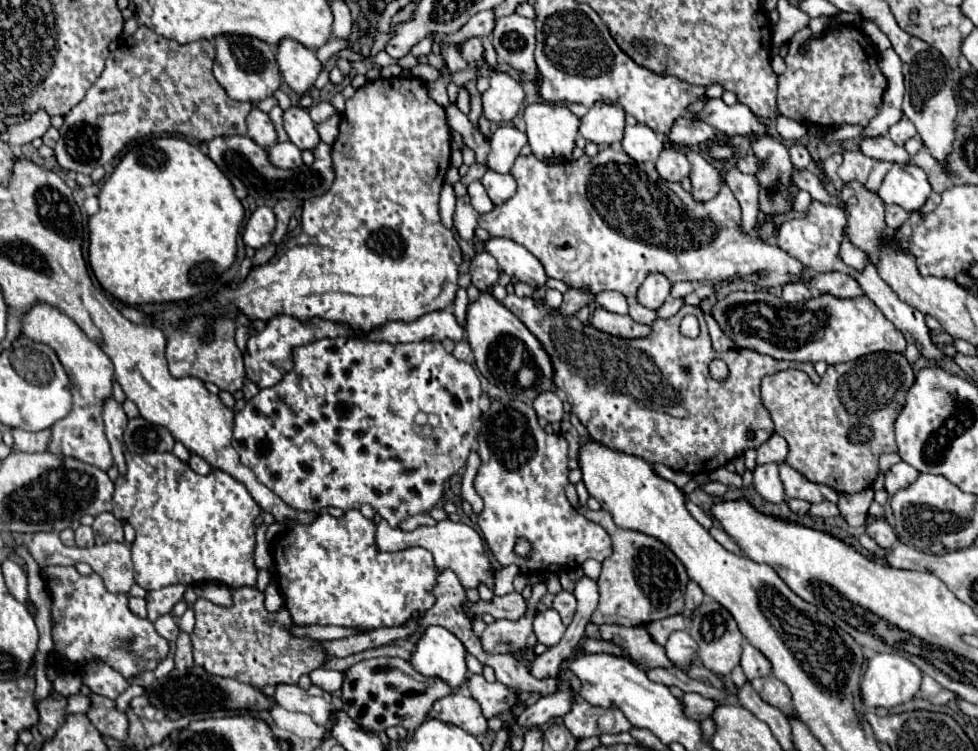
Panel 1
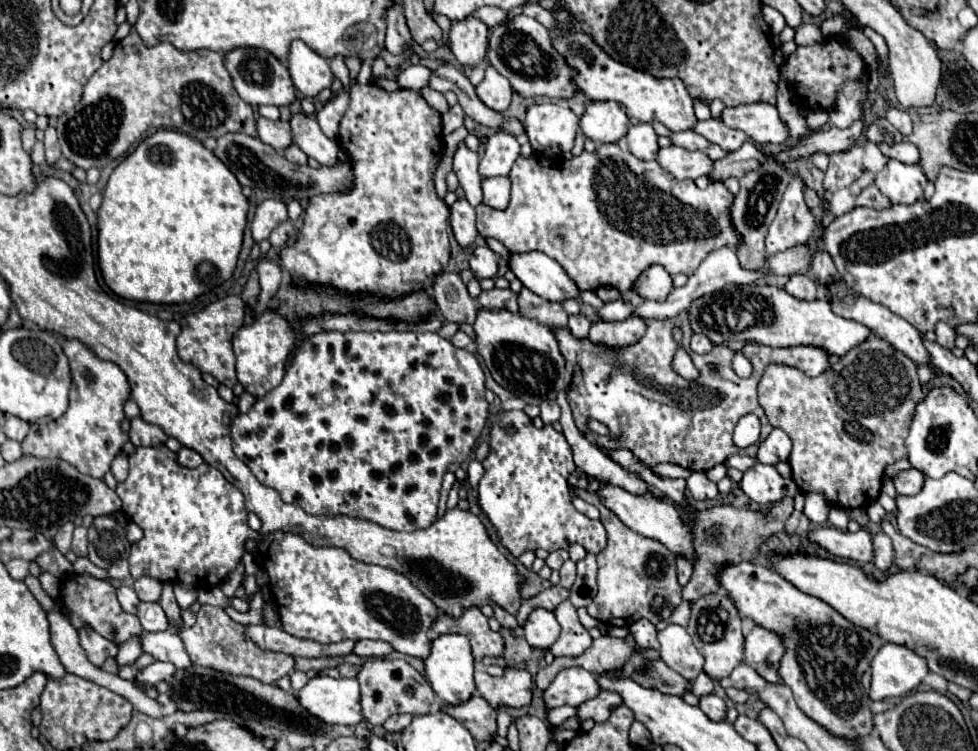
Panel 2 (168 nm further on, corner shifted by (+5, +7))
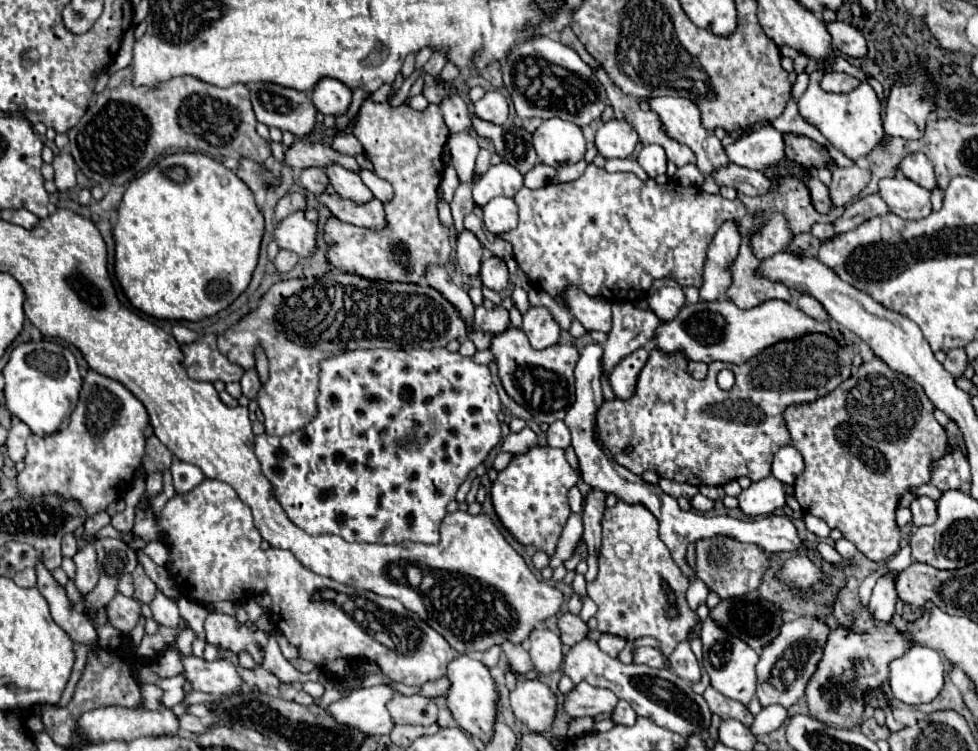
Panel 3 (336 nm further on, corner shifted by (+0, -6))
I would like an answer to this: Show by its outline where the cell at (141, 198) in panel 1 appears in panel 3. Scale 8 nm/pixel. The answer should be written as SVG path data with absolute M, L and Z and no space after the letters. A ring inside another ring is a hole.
M174 153L174 155L166 155L152 169L148 169L138 179L134 179L128 185L128 189L124 191L124 197L122 197L120 205L118 205L118 223L112 229L112 237L114 237L114 243L116 243L114 245L114 273L116 273L116 279L118 279L124 295L128 297L128 301L138 311L142 311L142 313L146 313L150 317L156 317L156 319L200 321L204 317L216 315L218 311L226 309L248 287L248 283L252 279L252 271L254 271L254 267L258 263L262 231L264 231L264 217L256 209L254 195L246 187L246 183L236 177L234 171L226 169L220 161L216 161L216 159L212 159L212 157L204 155L204 153Z

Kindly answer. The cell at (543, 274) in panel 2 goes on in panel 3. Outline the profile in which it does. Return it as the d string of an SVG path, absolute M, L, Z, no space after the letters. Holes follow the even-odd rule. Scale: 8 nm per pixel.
M566 285L560 291L560 299L564 301L572 317L584 325L586 331L610 331L612 315L608 301L588 297L582 289L576 289L576 285Z

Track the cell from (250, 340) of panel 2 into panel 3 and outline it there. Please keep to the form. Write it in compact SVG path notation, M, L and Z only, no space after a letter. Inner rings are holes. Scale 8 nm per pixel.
M246 369L244 375L240 379L240 385L242 385L242 393L244 397L248 399L256 399L260 389L262 389L262 383L260 383L260 377L258 377L258 371L256 369Z

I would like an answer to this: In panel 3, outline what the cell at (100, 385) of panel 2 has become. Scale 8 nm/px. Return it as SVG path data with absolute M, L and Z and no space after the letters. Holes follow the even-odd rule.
M88 369L70 425L52 435L28 437L26 467L18 473L18 489L32 497L60 493L66 499L78 499L88 515L100 513L112 501L124 497L144 455L142 433L146 425L148 413L134 393L122 383Z

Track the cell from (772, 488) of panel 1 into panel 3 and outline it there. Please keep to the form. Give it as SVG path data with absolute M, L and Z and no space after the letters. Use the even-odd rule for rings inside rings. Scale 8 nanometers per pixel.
M770 475L766 479L752 483L748 489L742 489L742 493L738 495L738 501L740 501L738 507L746 515L762 517L762 515L774 513L776 509L782 509L786 505L784 485Z

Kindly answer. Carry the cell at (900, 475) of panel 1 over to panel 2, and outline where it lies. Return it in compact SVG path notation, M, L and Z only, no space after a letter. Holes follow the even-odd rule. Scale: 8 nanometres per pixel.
M915 468L905 470L905 472L899 472L893 478L895 488L897 488L897 492L901 496L915 496L923 488L923 480L925 480L925 476L919 470L915 470Z

